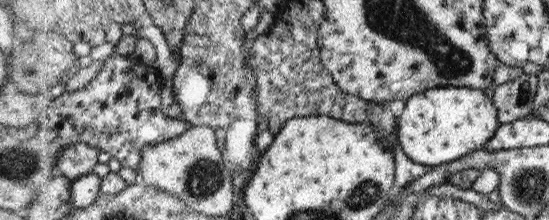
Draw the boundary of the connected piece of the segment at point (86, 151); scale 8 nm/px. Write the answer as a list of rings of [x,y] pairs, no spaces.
[[[85,142],[67,146],[59,160],[59,173],[73,181],[93,173],[100,164],[100,151],[99,148]]]

